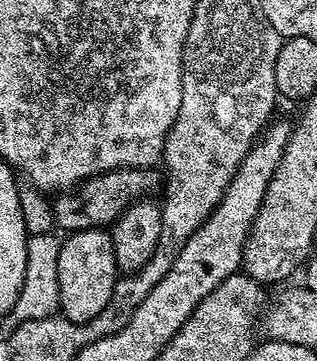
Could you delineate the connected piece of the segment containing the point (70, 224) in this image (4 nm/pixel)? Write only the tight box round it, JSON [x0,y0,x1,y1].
[52,168,162,232]

